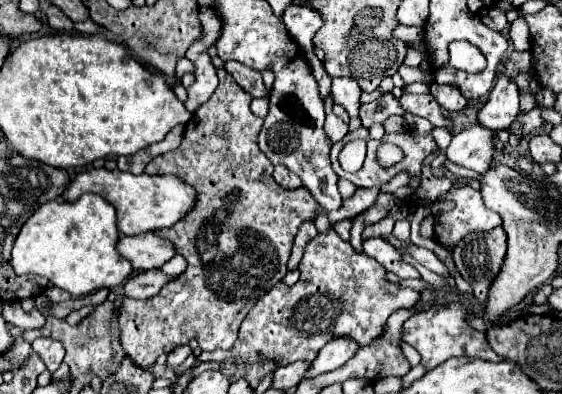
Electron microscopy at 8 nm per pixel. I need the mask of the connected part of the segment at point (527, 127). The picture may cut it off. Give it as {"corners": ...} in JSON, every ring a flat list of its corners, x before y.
{"corners":[[536,106,532,112,528,112,526,116,522,116,522,124,524,124,524,132,522,134,532,134,534,130,538,130,544,124,544,120,540,116,540,108]]}

